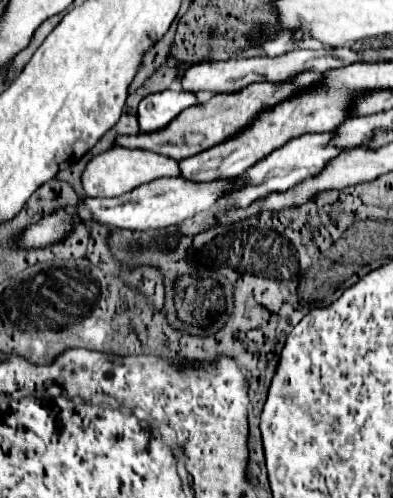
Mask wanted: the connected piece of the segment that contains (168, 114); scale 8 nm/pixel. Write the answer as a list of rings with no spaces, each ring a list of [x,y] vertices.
[[[163,90],[157,94],[149,94],[139,102],[139,126],[141,132],[157,132],[165,128],[175,116],[179,116],[185,108],[197,104],[197,96],[193,92],[175,92]]]

